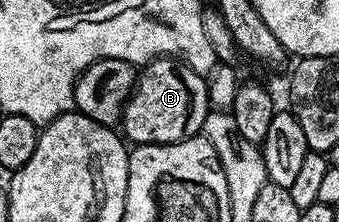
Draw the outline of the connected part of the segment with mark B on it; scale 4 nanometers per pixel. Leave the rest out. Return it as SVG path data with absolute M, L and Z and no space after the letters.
M155 58L138 71L135 91L123 109L121 134L128 143L156 146L194 138L202 131L209 118L207 110L207 81L193 72L178 58Z

